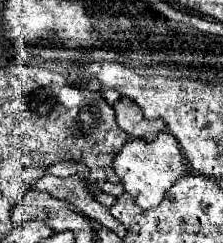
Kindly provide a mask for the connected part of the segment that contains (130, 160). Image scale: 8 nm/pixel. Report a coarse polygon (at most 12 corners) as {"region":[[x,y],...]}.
{"region":[[177,139],[127,141],[113,169],[141,209],[187,173]]}

